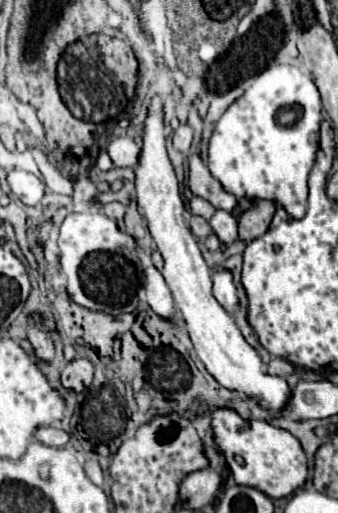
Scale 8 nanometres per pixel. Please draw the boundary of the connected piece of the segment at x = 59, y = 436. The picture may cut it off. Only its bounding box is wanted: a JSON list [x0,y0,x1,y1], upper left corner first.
[34,426,68,446]

